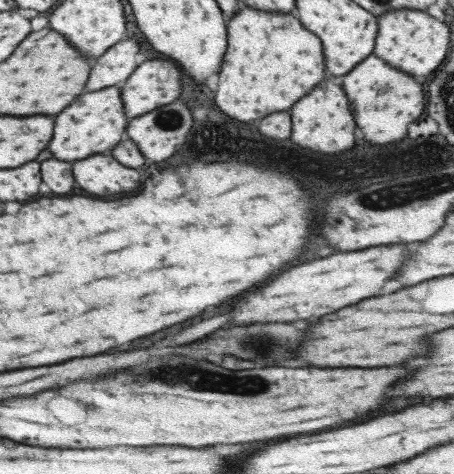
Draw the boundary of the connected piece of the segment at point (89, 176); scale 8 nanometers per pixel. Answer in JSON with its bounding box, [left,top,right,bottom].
[73,156,139,194]

